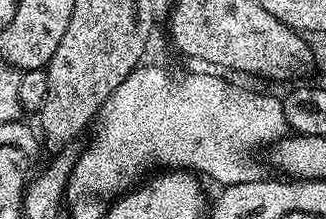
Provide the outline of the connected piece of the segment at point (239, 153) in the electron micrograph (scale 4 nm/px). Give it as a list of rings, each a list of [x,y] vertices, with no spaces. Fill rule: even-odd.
[[[146,65],[135,66],[124,84],[102,105],[102,123],[86,151],[77,155],[70,179],[106,182],[106,186],[119,186],[125,192],[149,166],[158,166],[154,168],[183,168],[207,174],[222,188],[258,180],[258,166],[245,150],[257,142],[273,143],[287,133],[281,101],[266,94],[237,90],[214,72],[190,74],[173,82],[160,67]]]

